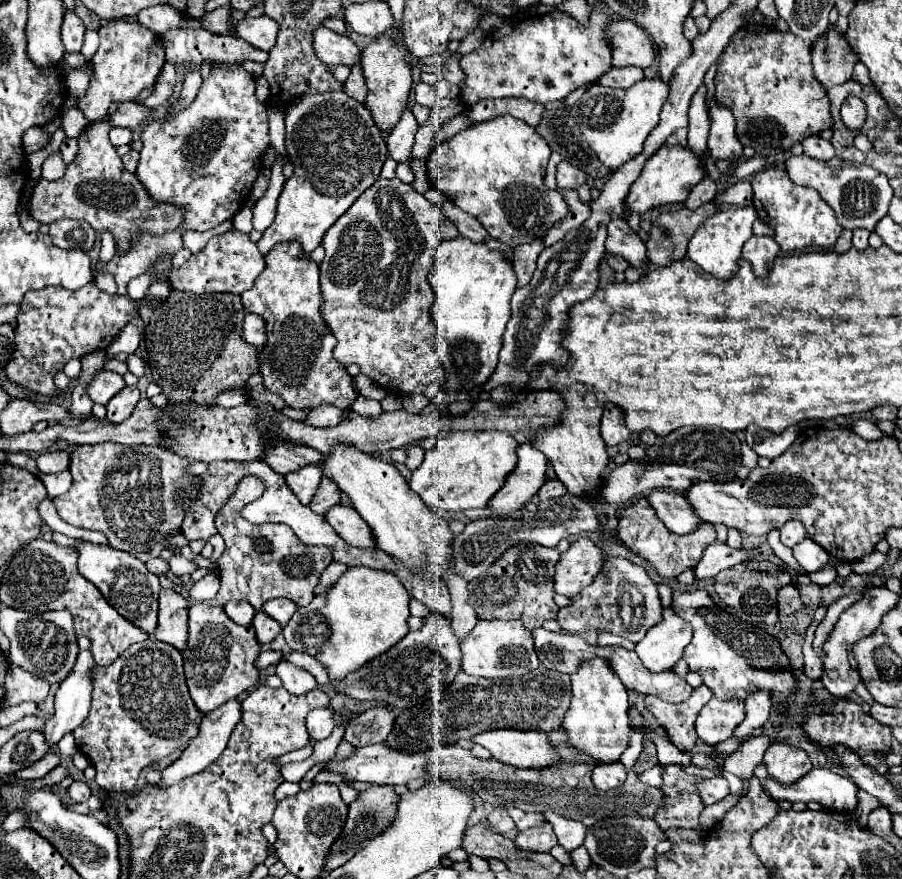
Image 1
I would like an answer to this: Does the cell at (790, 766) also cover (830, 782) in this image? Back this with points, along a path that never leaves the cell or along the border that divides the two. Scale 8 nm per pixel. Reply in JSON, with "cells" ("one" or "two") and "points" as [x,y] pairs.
{"cells":"two","points":[[770,776],[776,778],[777,781],[790,784],[790,782],[798,781],[798,778],[804,777],[815,767]]}

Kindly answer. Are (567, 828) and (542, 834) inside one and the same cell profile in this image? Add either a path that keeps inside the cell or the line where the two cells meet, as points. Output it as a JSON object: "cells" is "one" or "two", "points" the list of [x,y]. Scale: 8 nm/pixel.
{"cells":"two","points":[[546,820],[553,826],[555,835],[558,839],[558,844]]}

